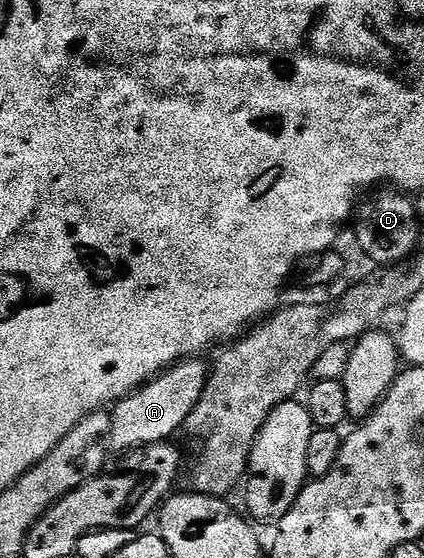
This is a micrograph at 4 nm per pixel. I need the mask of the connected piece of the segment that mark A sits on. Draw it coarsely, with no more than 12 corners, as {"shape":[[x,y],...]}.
{"shape":[[190,357],[118,399],[112,450],[164,444],[199,405],[210,368]]}

